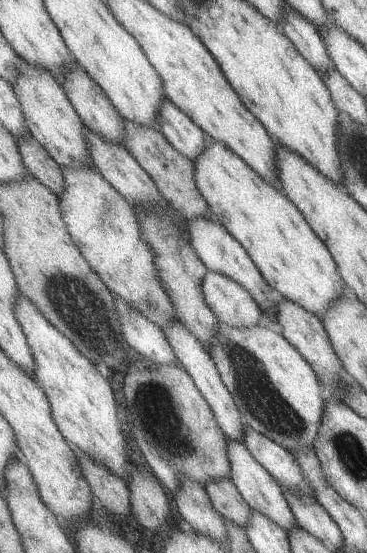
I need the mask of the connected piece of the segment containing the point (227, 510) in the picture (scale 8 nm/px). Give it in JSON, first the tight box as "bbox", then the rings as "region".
{"bbox":[204,478,251,529],"region":[[[220,478],[209,481],[204,485],[214,509],[228,522],[245,529],[246,522],[251,512],[251,507],[238,493],[236,486],[230,478]]]}

